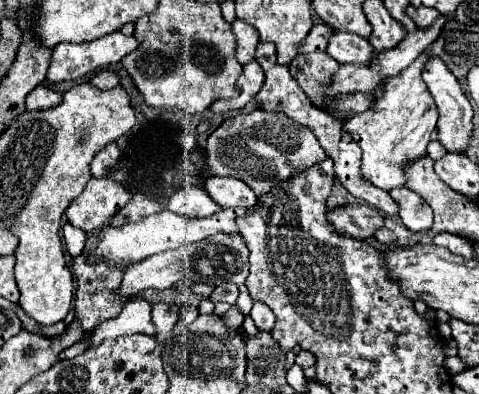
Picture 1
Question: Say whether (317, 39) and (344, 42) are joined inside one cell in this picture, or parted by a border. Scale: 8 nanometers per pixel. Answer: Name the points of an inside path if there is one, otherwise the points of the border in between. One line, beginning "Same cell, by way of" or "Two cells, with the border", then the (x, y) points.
Two cells, with the border (326, 52), (328, 38), (333, 34), (334, 30)

